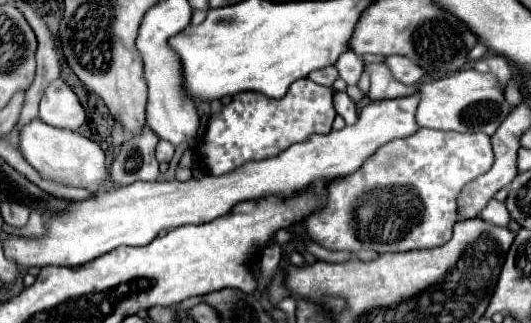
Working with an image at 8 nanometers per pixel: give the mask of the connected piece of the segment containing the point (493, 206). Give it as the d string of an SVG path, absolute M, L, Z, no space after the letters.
M490 199L488 207L480 211L480 219L488 221L488 223L492 223L492 225L502 225L502 227L506 227L508 221L510 221L510 215L508 215L508 211L506 211L506 203L500 203L500 201L496 201L496 199Z

